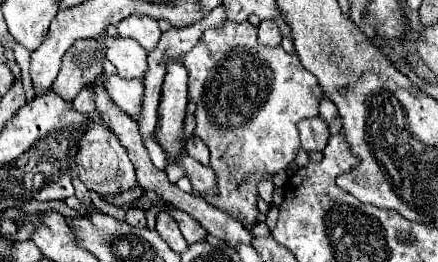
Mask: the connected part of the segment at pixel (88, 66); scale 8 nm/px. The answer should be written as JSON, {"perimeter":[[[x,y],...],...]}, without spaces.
{"perimeter":[[[87,39],[77,41],[65,53],[63,67],[51,87],[65,101],[73,101],[73,97],[87,85],[87,81],[93,81],[93,77],[103,71],[103,63],[95,55],[97,49],[103,49],[103,43],[99,43],[97,39]]]}

